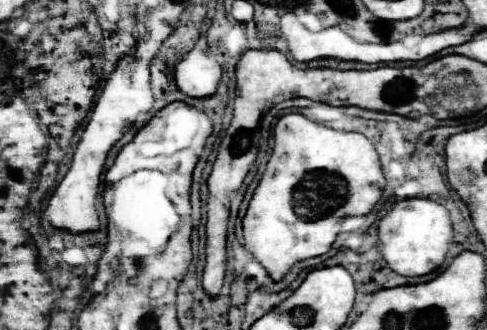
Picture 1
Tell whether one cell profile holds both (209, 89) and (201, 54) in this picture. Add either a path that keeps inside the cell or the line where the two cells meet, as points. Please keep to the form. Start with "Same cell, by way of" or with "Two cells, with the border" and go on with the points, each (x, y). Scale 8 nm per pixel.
Same cell, by way of (197, 72)

